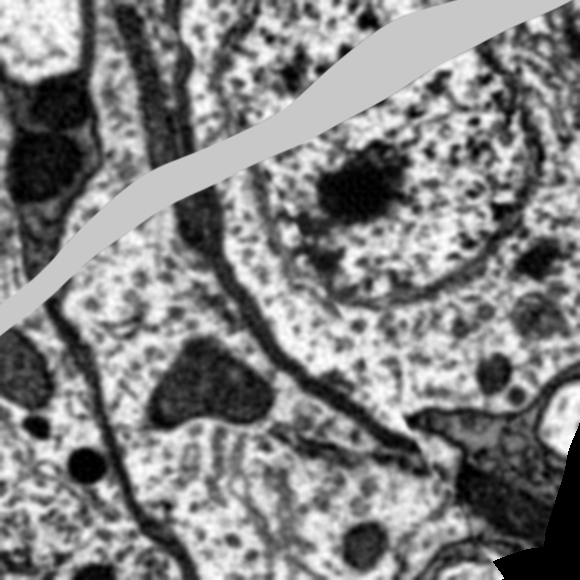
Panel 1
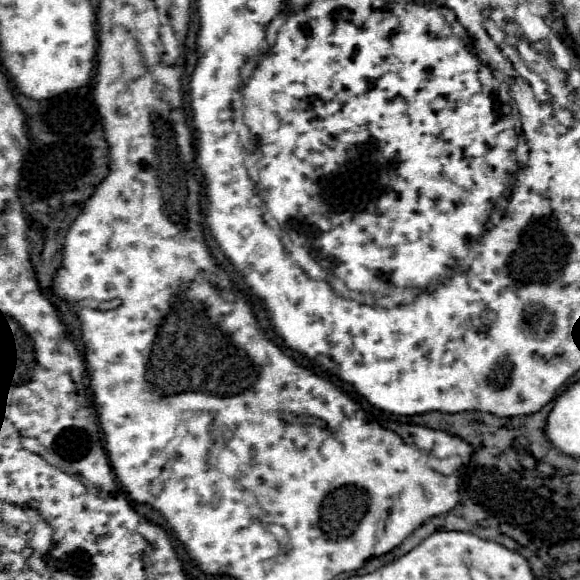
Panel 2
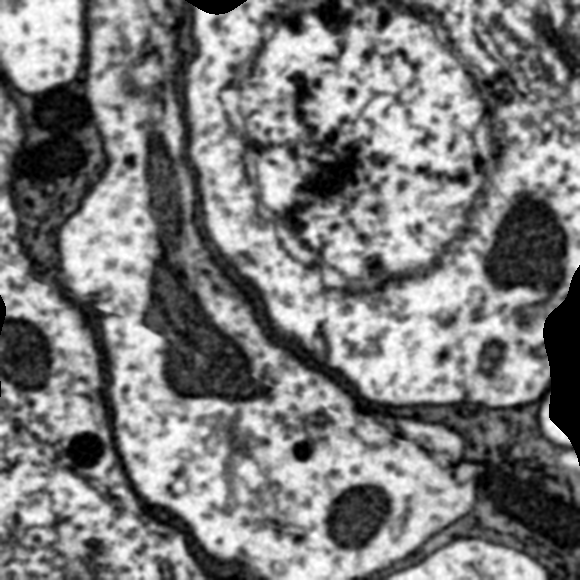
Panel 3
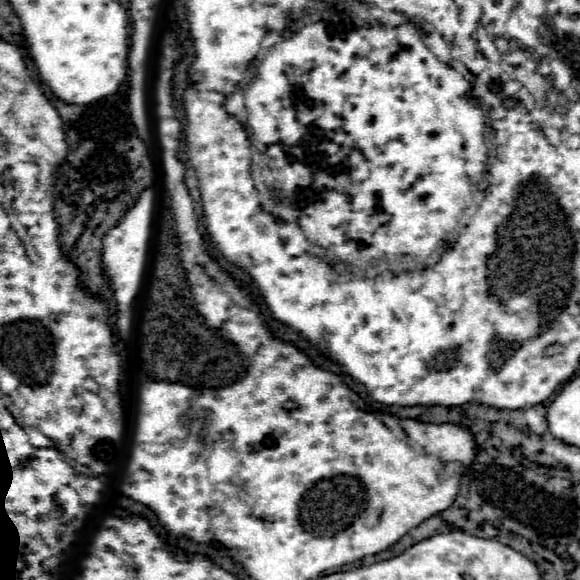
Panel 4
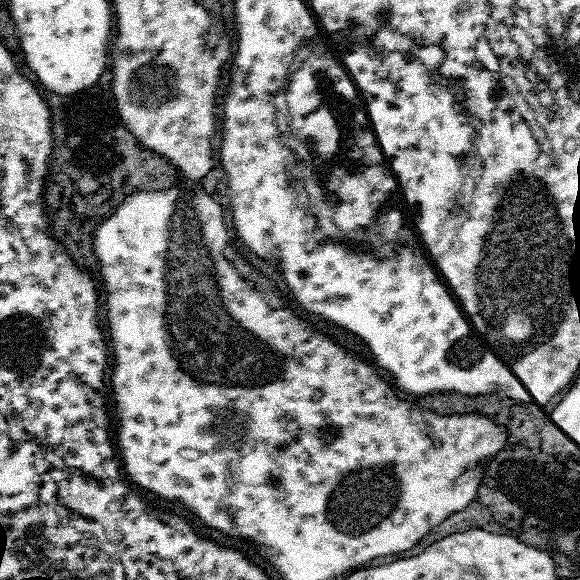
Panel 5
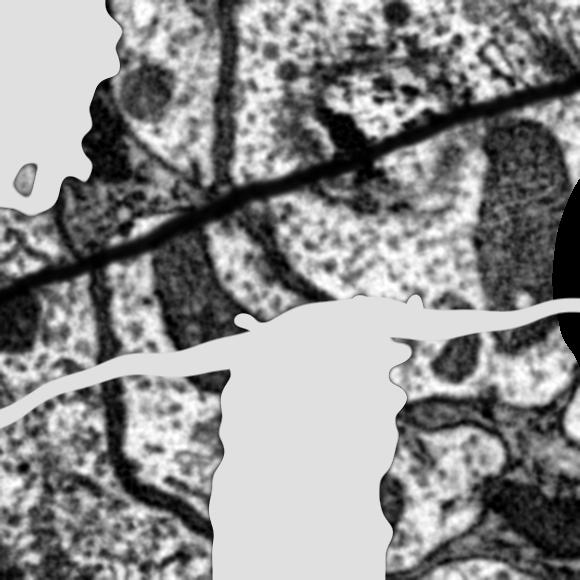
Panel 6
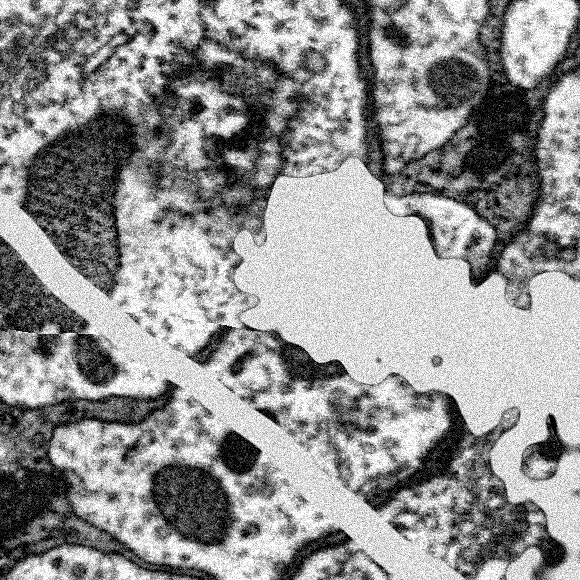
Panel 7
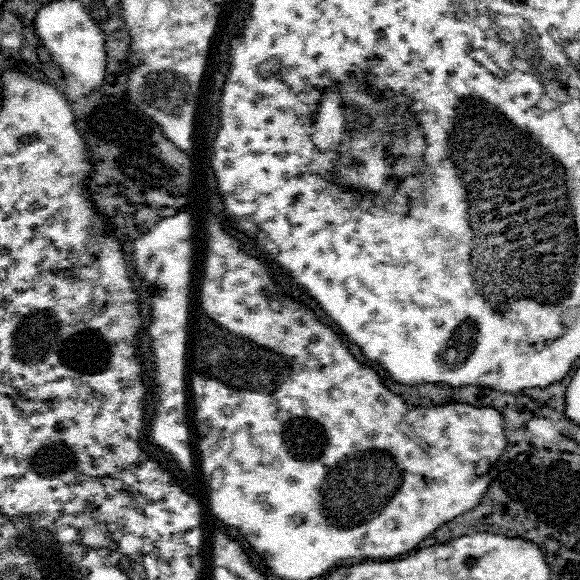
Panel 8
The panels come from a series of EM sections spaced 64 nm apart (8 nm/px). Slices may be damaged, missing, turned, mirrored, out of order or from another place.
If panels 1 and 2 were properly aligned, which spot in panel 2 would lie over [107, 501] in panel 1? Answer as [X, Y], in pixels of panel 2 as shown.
[92, 479]

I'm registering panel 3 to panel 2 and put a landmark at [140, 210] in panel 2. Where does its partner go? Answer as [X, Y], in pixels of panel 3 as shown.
[127, 205]

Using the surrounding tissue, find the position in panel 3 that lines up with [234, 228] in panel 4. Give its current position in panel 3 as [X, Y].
[238, 227]

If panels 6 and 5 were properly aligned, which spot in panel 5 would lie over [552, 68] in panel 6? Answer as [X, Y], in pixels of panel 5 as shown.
[542, 68]

